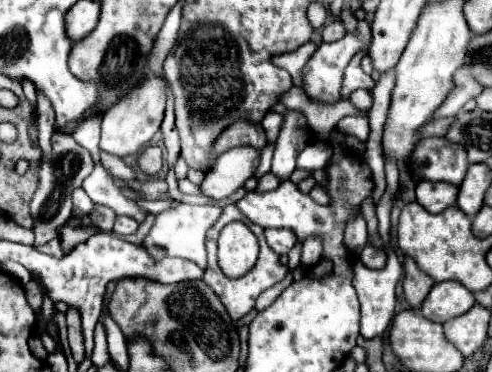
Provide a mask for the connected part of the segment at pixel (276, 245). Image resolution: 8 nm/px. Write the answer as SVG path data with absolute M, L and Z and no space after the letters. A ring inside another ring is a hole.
M284 227L282 229L266 229L264 233L266 233L268 245L280 255L288 253L296 243L296 233L292 233L292 229L284 229Z

